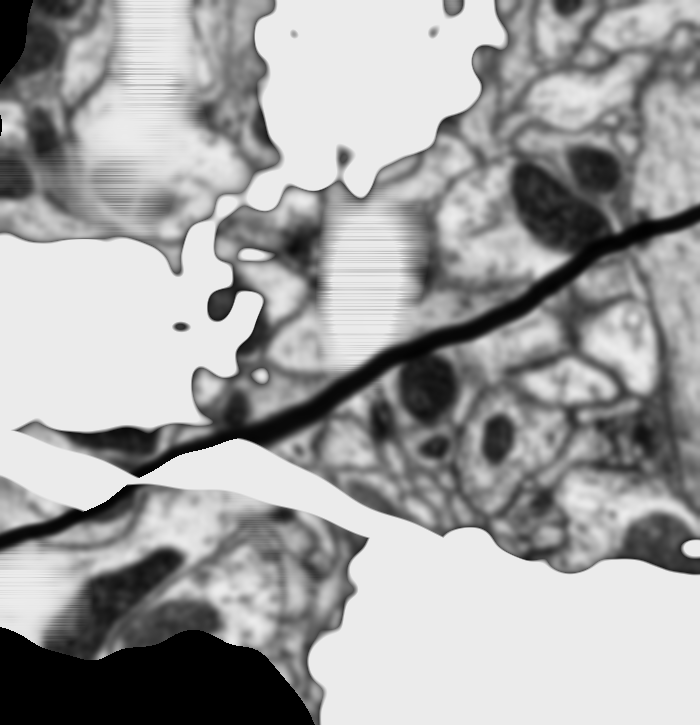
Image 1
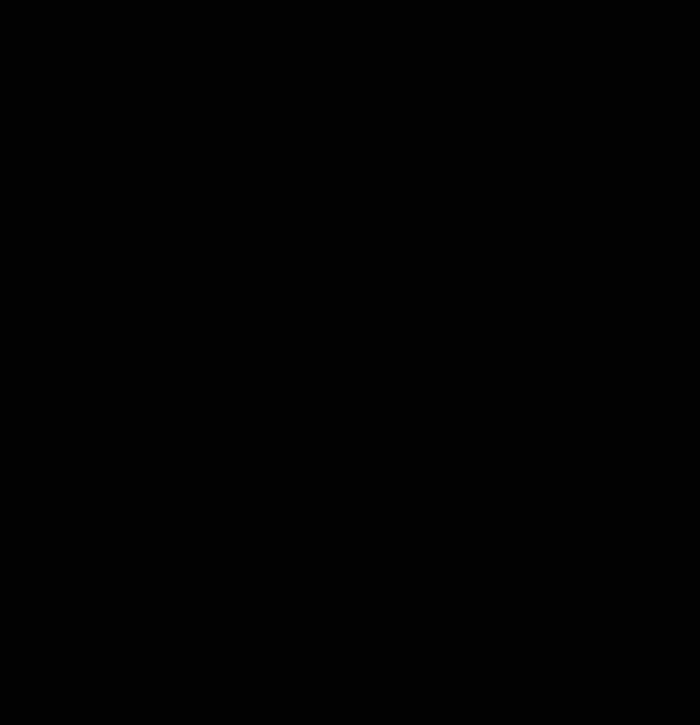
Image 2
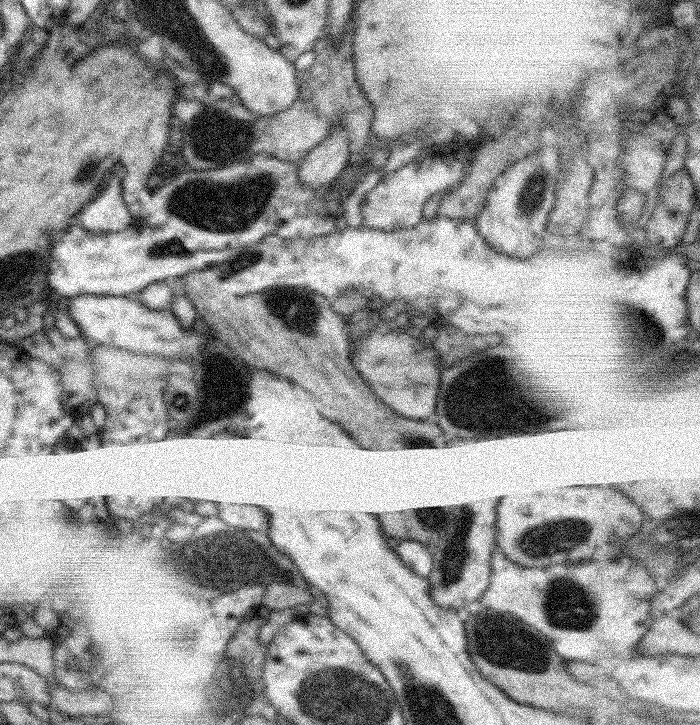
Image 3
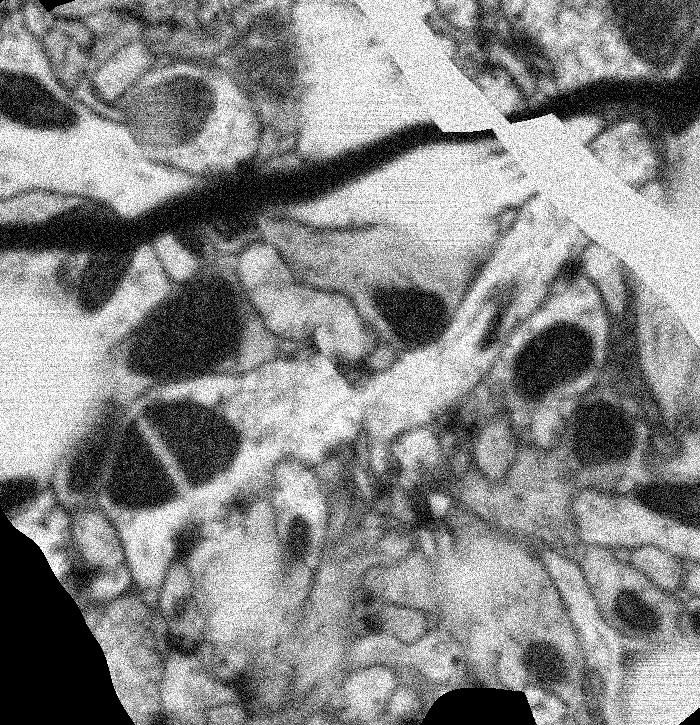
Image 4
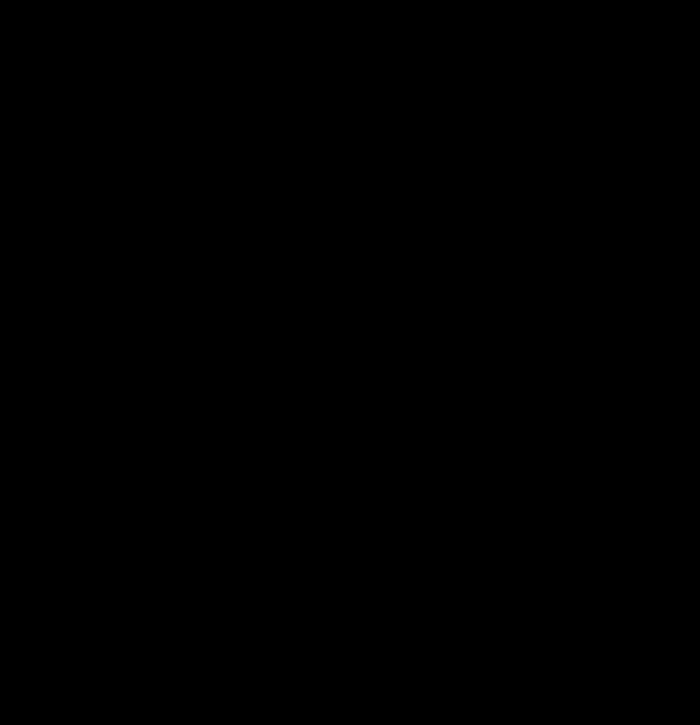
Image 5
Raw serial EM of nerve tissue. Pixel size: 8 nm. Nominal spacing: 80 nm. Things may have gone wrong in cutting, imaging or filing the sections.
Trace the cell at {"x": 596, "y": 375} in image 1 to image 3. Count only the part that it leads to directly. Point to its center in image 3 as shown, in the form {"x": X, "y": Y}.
{"x": 121, "y": 322}

